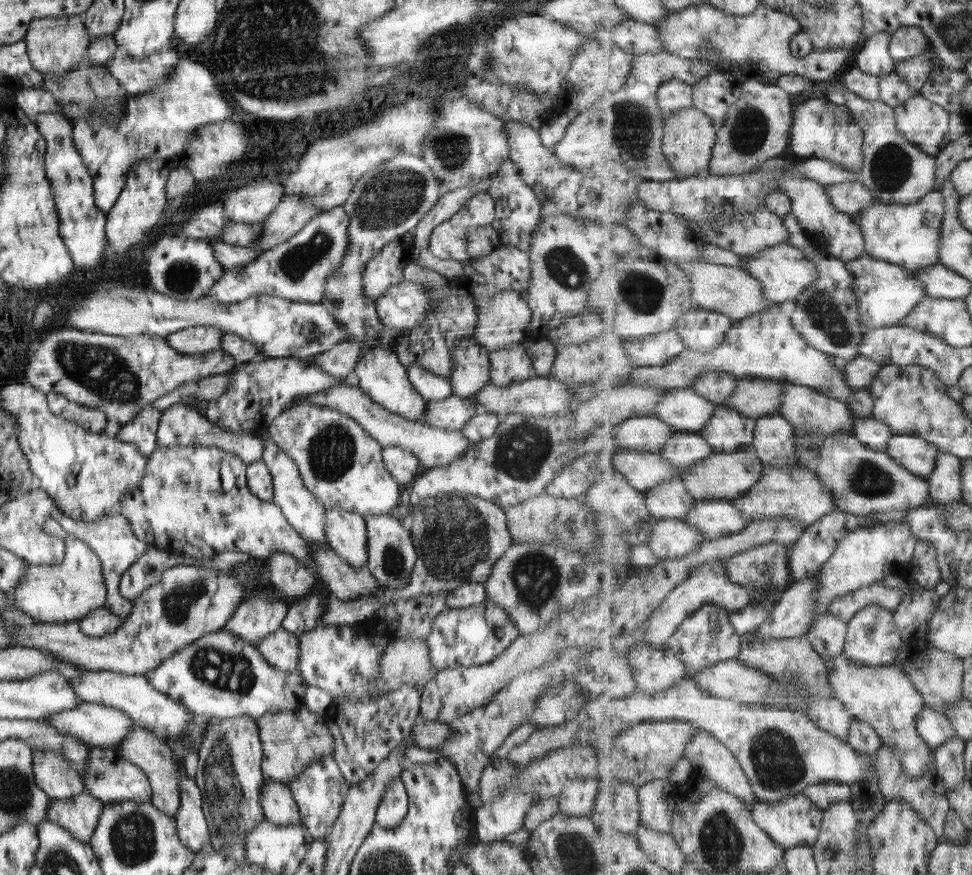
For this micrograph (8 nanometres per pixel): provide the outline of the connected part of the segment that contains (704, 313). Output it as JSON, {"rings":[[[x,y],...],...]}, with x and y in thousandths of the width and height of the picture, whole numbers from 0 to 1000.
{"rings":[[[719,352],[704,360],[695,377],[707,389],[710,398],[731,401],[748,387],[757,370],[751,360]]]}

